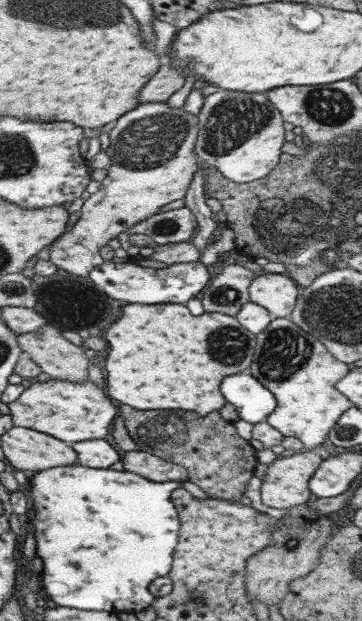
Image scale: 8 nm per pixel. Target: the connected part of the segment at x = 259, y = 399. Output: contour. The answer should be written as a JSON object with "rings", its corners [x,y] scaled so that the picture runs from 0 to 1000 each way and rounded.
{"rings":[[[652,602],[624,609],[613,618],[624,644],[644,651],[663,675],[696,684],[743,676],[746,667],[765,660],[768,643],[743,625],[713,615],[713,609],[685,602]]]}

